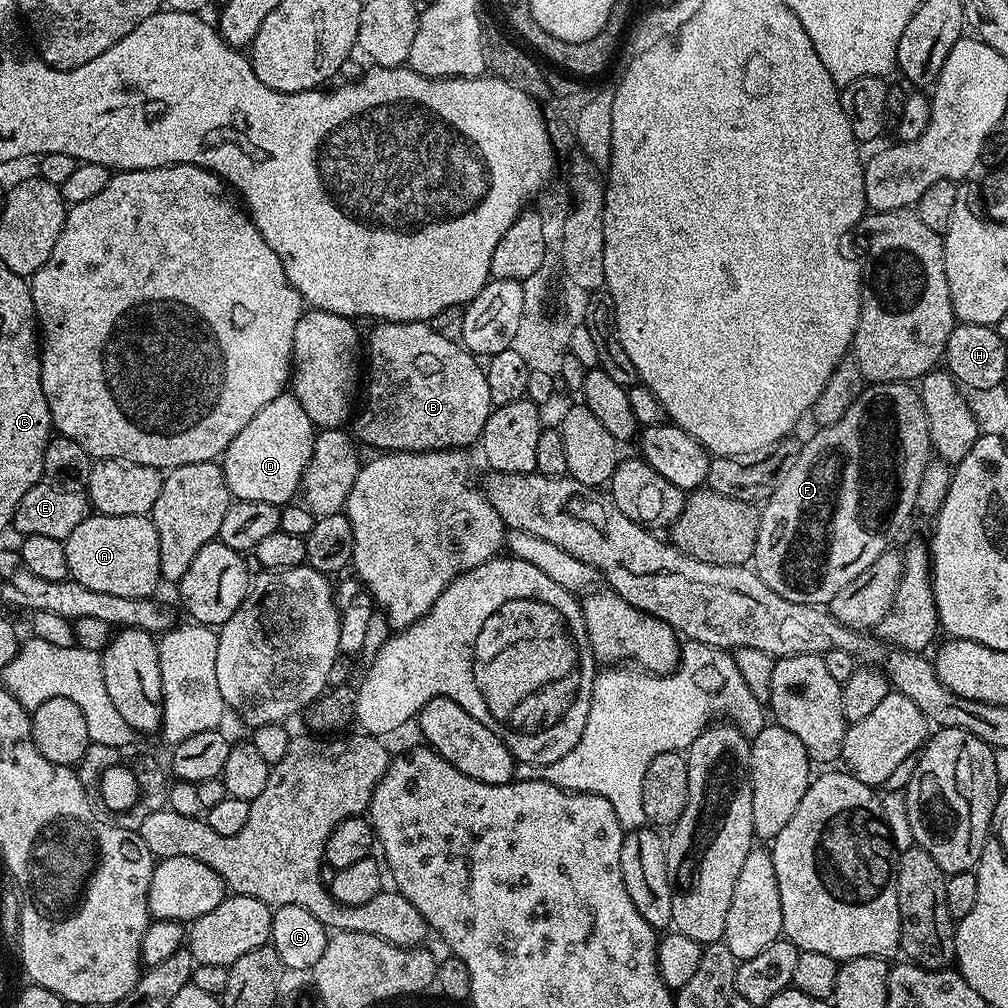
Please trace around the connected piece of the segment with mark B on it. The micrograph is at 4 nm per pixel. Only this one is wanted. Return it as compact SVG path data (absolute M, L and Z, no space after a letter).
M393 320L376 326L369 336L366 336L366 384L368 380L368 397L364 400L364 409L357 411L354 416L356 432L354 436L361 445L369 444L372 450L387 450L389 452L439 452L441 448L467 449L467 444L475 445L480 439L482 430L486 426L486 418L490 418L493 410L490 398L490 386L486 382L486 368L477 357L473 356L467 348L461 346L455 339L443 336L432 329L431 323L423 320L414 322L394 322Z

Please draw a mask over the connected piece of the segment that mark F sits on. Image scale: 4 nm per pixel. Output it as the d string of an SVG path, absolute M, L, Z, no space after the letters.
M908 382L869 383L863 394L854 402L854 406L850 406L850 410L846 410L846 414L842 414L842 418L838 418L838 422L816 430L816 433L808 441L805 439L801 443L798 458L794 458L794 466L790 466L790 470L786 470L786 474L778 482L771 498L763 501L762 507L759 509L760 525L758 526L756 549L753 550L751 559L758 578L762 578L762 582L766 582L766 586L770 586L770 590L774 590L774 594L782 594L782 598L786 598L789 602L817 606L831 605L834 594L838 594L838 590L842 590L842 586L850 586L850 582L854 582L854 578L858 578L858 574L865 572L882 553L893 547L892 539L895 538L896 531L911 518L912 512L914 516L917 511L918 482L922 482L922 470L926 470L932 455L930 426L926 422L926 410L922 406L919 391Z

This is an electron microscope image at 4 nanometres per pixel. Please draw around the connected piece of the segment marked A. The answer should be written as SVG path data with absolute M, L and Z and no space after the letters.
M90 514L82 522L78 522L78 526L74 526L72 533L63 542L66 550L66 566L68 567L69 577L82 582L82 586L87 586L89 590L99 590L102 594L119 594L122 598L152 598L157 595L156 587L162 584L160 575L160 539L158 538L158 530L154 526L154 522L147 515L114 517Z

